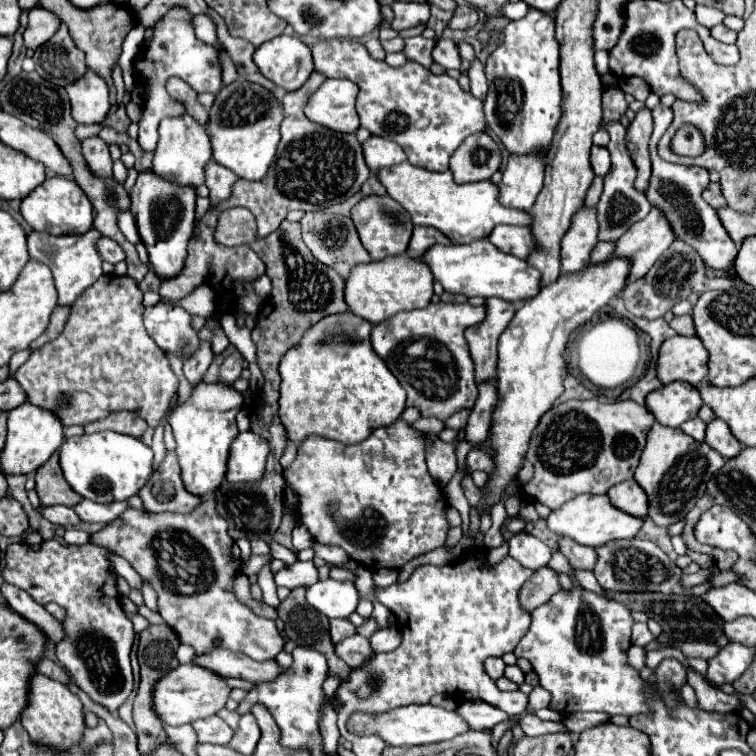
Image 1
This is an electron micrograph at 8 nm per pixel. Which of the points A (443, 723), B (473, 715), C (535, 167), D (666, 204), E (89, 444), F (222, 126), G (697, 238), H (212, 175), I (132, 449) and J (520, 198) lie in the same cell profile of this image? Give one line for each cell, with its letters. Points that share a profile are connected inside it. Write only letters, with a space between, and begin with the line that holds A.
A
B
C J
D G
E I
F
H

